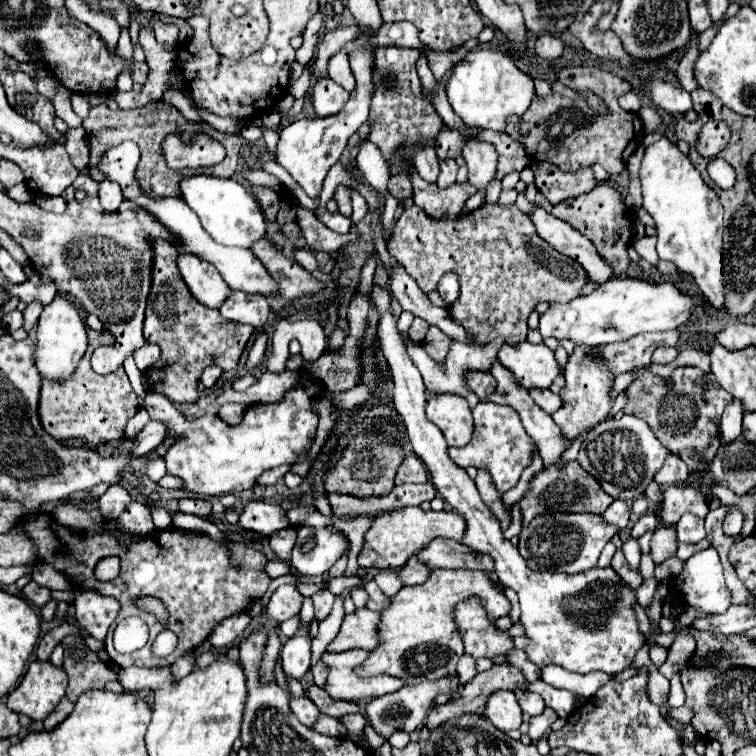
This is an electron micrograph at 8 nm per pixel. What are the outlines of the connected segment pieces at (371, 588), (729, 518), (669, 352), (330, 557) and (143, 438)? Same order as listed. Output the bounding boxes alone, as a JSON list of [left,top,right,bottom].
[[364,580,390,612],[724,506,744,536],[652,346,678,364],[288,528,348,578],[132,420,166,456]]

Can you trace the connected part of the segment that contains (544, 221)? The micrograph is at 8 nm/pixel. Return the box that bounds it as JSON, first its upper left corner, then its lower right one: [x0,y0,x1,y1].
[528,206,612,284]

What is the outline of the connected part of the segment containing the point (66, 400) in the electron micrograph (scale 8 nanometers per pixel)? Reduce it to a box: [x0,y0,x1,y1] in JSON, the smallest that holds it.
[40,328,138,450]

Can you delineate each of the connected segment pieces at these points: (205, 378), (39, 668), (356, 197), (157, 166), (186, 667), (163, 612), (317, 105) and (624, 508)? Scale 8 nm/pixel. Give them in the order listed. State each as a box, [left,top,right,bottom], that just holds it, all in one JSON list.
[[202,366,222,388],[6,660,68,720],[352,190,368,224],[84,100,192,196],[170,652,194,680],[136,596,169,623],[312,78,348,116],[602,500,630,528]]

